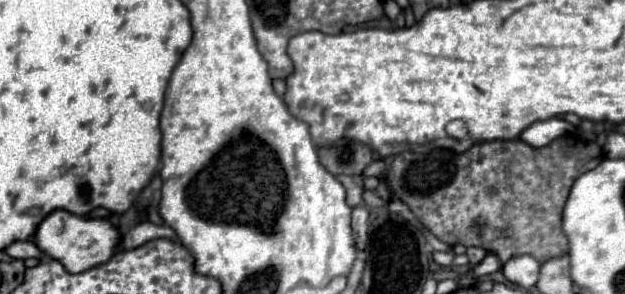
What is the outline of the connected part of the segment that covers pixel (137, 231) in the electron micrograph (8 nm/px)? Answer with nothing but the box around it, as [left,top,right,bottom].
[120,221,178,249]

